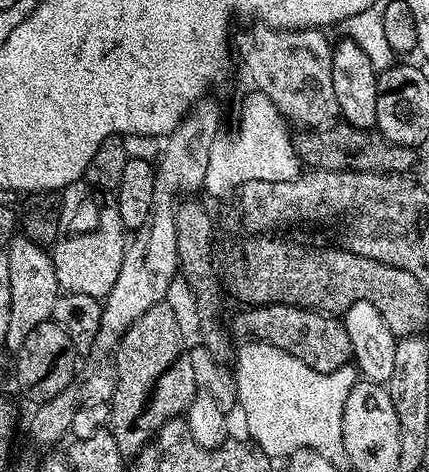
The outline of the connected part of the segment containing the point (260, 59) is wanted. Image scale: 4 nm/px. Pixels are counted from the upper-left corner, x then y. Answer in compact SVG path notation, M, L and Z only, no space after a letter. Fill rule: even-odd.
M253 26L246 32L236 33L235 52L241 55L245 63L245 72L253 79L252 87L261 91L282 117L290 125L300 126L305 130L316 130L332 125L338 119L337 103L335 102L335 86L331 83L331 62L333 61L333 44L325 37L326 33L319 28L266 28Z

